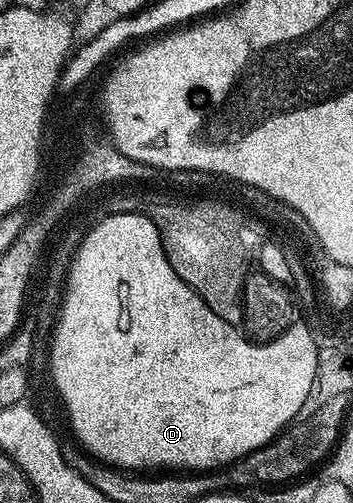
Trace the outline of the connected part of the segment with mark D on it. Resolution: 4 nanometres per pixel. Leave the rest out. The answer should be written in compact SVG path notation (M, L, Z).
M121 213L120 215L107 216L87 232L80 243L78 250L75 251L71 261L70 271L67 272L65 282L65 294L61 300L61 310L57 316L57 322L54 326L54 334L51 341L51 357L49 366L49 375L53 380L55 378L55 387L59 390L59 395L63 398L63 403L67 406L67 419L71 422L71 431L76 435L78 446L86 451L88 455L96 458L101 463L107 464L108 467L117 467L128 473L159 473L166 469L171 473L198 473L200 471L214 471L221 467L230 467L239 462L248 455L253 449L263 447L270 443L287 423L295 416L295 414L303 408L305 401L311 392L311 386L315 380L317 373L317 357L319 356L319 347L316 346L307 324L303 321L292 322L287 330L283 331L271 342L254 342L236 324L221 321L221 317L217 317L217 313L213 313L213 309L209 309L209 305L205 305L205 301L201 301L201 297L191 286L185 281L181 281L181 277L177 277L174 267L169 265L169 261L165 257L165 249L163 242L159 236L158 229L153 225L153 221L147 216L141 216L137 213Z

